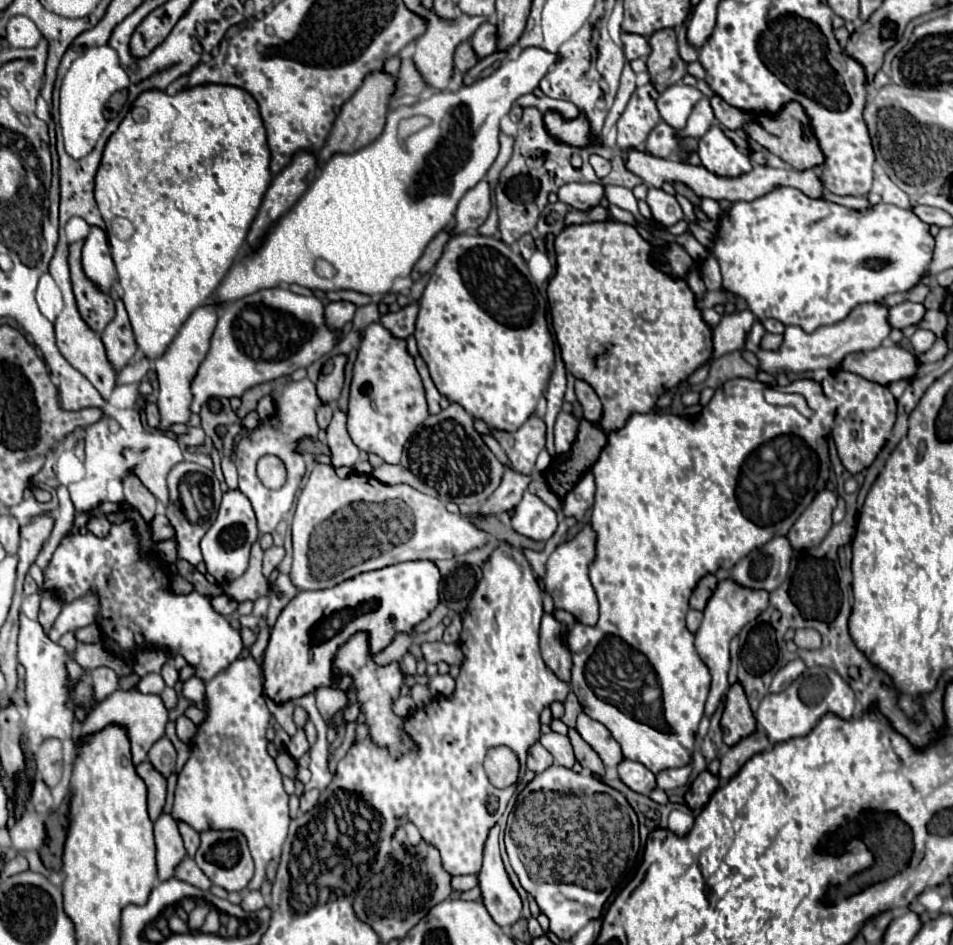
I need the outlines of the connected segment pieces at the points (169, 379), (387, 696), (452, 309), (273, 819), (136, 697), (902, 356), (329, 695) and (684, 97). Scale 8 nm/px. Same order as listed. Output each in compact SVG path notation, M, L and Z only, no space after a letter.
M202 305L198 307L188 321L182 325L178 337L172 341L168 351L154 361L156 373L158 373L158 411L160 411L160 431L168 431L176 423L188 425L190 419L190 403L192 403L192 391L190 383L194 375L198 373L198 367L202 359L206 357L210 349L210 335L214 333L214 323L218 323L218 311L224 309L222 305Z
M360 631L354 633L334 655L332 659L332 681L340 679L340 677L350 677L352 685L350 689L356 689L358 693L358 703L360 703L360 711L366 715L366 725L368 725L368 737L372 739L372 743L376 747L386 749L394 759L398 759L400 755L406 755L410 751L416 751L416 743L410 739L410 735L406 735L404 731L404 721L406 717L398 717L392 711L394 699L398 699L400 689L404 685L404 673L400 671L398 663L390 663L390 665L376 665L374 657L370 653L370 639L368 633Z
M454 235L450 239L450 243L444 247L444 253L440 257L440 261L434 267L434 273L422 293L420 299L420 313L418 313L418 321L416 321L416 331L414 337L418 341L418 351L422 355L422 359L426 361L428 369L430 369L430 377L436 385L436 389L440 391L440 395L448 397L450 403L458 403L462 405L474 419L482 419L490 429L500 429L500 431L510 431L514 433L518 427L522 427L522 423L534 415L538 399L544 395L550 375L554 371L554 341L552 335L548 331L546 325L546 301L540 295L540 291L536 289L532 275L526 267L526 261L522 259L522 255L514 253L502 239L496 237L484 237L484 235Z
M252 657L236 659L226 671L210 679L206 683L206 709L208 709L208 717L198 727L198 733L192 741L190 759L186 761L184 769L178 773L172 817L176 821L180 819L192 825L198 833L208 829L236 829L244 833L248 839L248 847L252 851L252 859L256 863L256 873L248 889L260 889L266 875L266 865L282 851L290 825L290 815L288 815L288 795L282 787L282 775L274 759L266 751L268 745L266 731L270 725L270 713L262 695L262 673L258 663Z
M132 689L132 691L116 691L106 701L102 701L94 711L88 713L88 717L82 723L82 731L80 731L80 737L78 739L84 739L84 737L88 737L92 733L98 733L98 731L102 731L104 727L108 727L112 723L118 725L118 727L124 727L126 729L126 735L130 739L132 763L138 765L138 763L142 763L146 759L150 747L160 737L164 737L166 721L168 721L168 711L166 711L166 707L164 707L164 703L162 703L162 699L158 695L144 695L138 689Z
M880 345L872 351L846 355L840 367L862 375L868 381L890 385L894 381L912 381L918 371L918 357L912 349L898 345Z
M318 687L318 689L314 691L314 695L316 695L318 711L324 715L326 723L330 723L332 715L338 713L340 709L344 709L346 703L348 703L346 693L340 691L340 689L332 689L332 687Z
M676 83L668 87L664 93L658 97L658 111L662 119L674 127L676 131L682 131L686 127L686 121L690 117L692 107L702 99L702 93L696 87L688 87L684 83Z

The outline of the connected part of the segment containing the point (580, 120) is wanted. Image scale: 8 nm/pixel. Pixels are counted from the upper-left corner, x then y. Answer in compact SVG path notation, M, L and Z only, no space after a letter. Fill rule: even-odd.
M548 111L548 113L544 113L544 123L546 123L546 129L550 131L550 135L554 135L558 141L564 141L568 145L584 147L592 139L584 113L580 113L580 117L576 117L572 121L564 121L558 113Z

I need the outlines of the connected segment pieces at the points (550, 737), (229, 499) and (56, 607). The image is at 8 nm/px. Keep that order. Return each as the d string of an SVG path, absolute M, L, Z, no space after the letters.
M546 733L540 737L540 743L552 753L554 757L554 763L562 765L562 767L572 767L576 763L574 759L574 751L572 751L572 745L570 745L570 739L566 735L560 735L560 733Z
M242 491L224 493L220 509L218 509L218 517L212 523L212 527L206 531L206 535L204 535L202 543L200 543L208 573L216 577L216 583L226 585L226 583L238 579L240 575L244 575L244 571L248 569L250 547L252 547L252 543L256 539L258 539L256 517L254 517L252 505L246 499L246 495L242 495Z
M44 593L42 595L42 603L40 603L40 615L38 615L38 623L42 625L42 629L48 633L50 627L54 625L58 613L62 609L62 601L58 597L54 597L52 593Z

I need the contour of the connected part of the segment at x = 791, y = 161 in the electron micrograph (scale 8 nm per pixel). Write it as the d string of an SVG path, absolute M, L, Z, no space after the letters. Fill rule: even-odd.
M714 95L712 99L712 109L714 109L714 115L716 119L720 121L722 127L726 129L740 129L740 131L746 131L746 135L760 143L764 149L768 149L770 153L778 155L782 161L786 161L788 165L792 165L794 169L798 171L804 171L804 169L810 169L810 167L816 167L820 163L824 163L824 155L820 151L820 145L816 141L816 135L810 127L810 119L804 111L804 107L800 103L788 103L784 105L784 109L776 115L754 115L754 113L744 113L732 105L728 105L722 97Z

